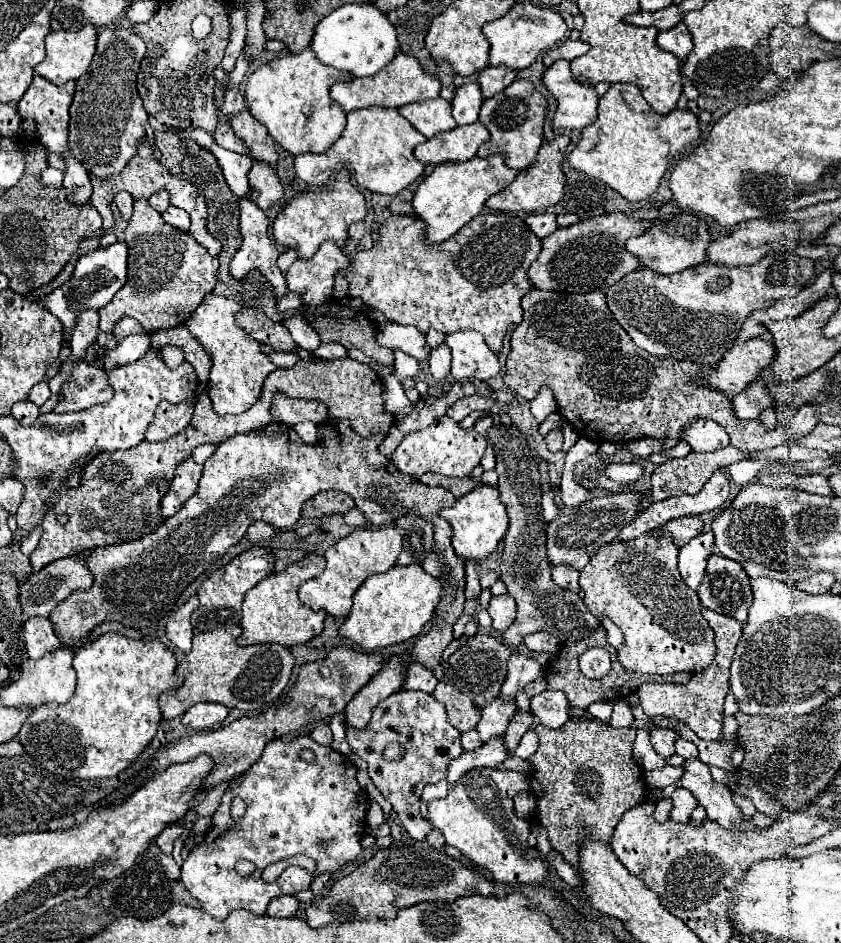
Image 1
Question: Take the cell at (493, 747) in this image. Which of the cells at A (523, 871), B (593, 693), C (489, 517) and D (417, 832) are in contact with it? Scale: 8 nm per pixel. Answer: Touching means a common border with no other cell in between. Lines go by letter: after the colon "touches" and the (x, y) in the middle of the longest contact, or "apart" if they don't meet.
A: touches (474, 769)
B: apart
C: apart
D: touches (449, 764)

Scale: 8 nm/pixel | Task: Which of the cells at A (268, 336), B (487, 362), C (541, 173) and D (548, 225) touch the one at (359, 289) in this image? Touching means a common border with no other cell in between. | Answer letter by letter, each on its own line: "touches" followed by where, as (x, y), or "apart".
A: apart
B: touches (480, 334)
C: touches (503, 212)
D: touches (530, 229)

